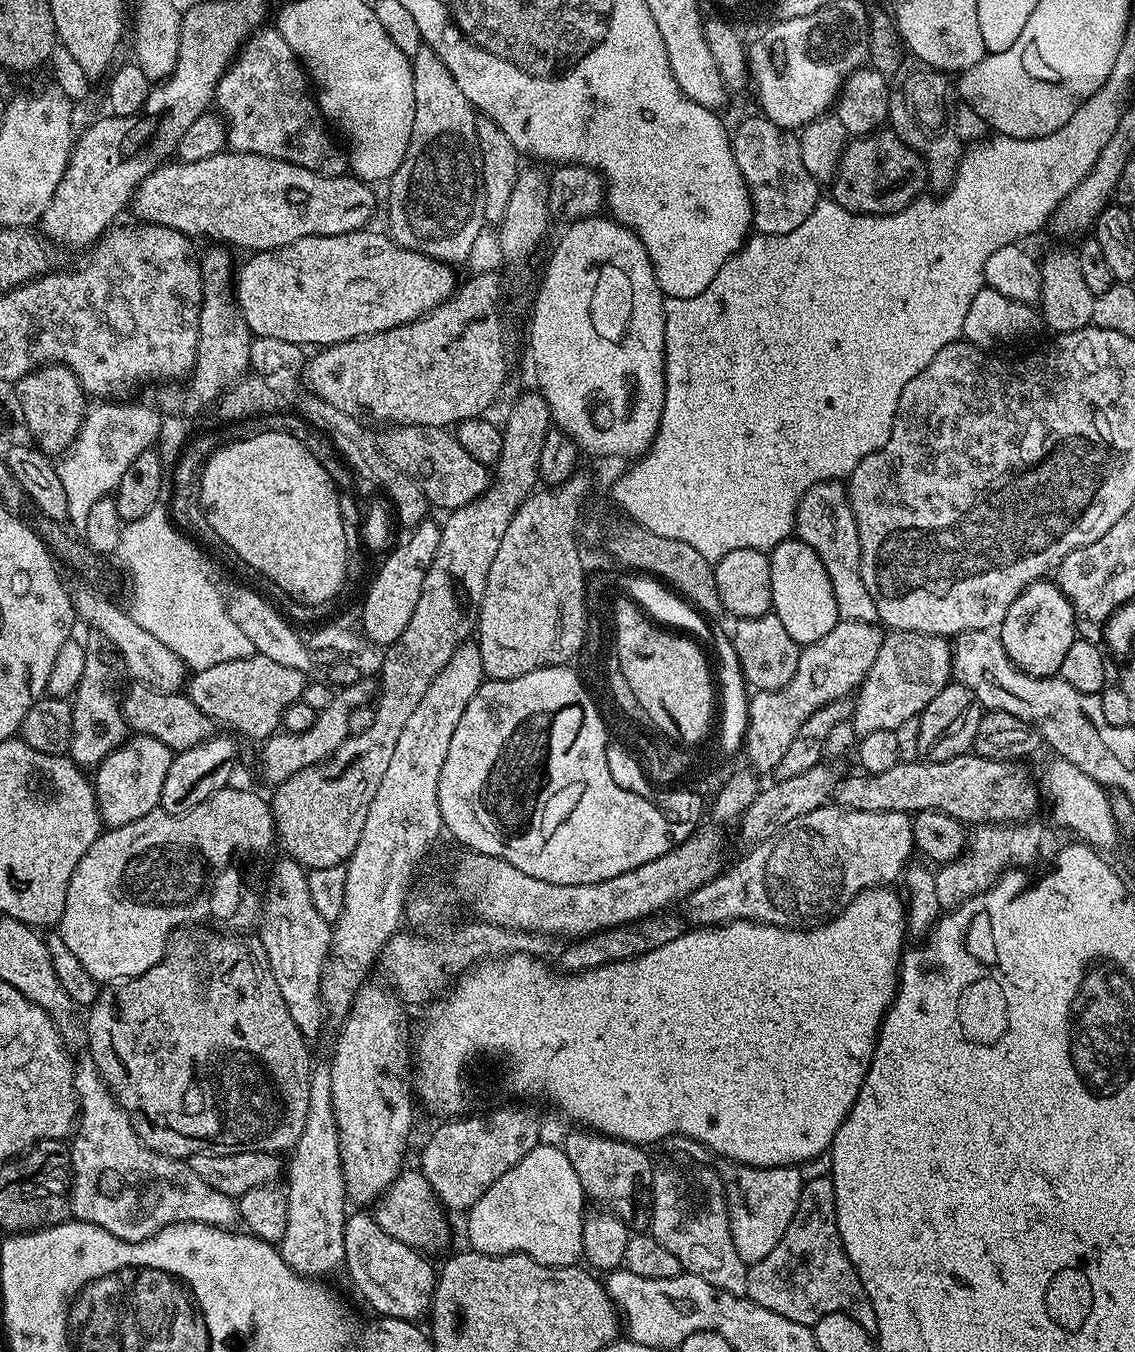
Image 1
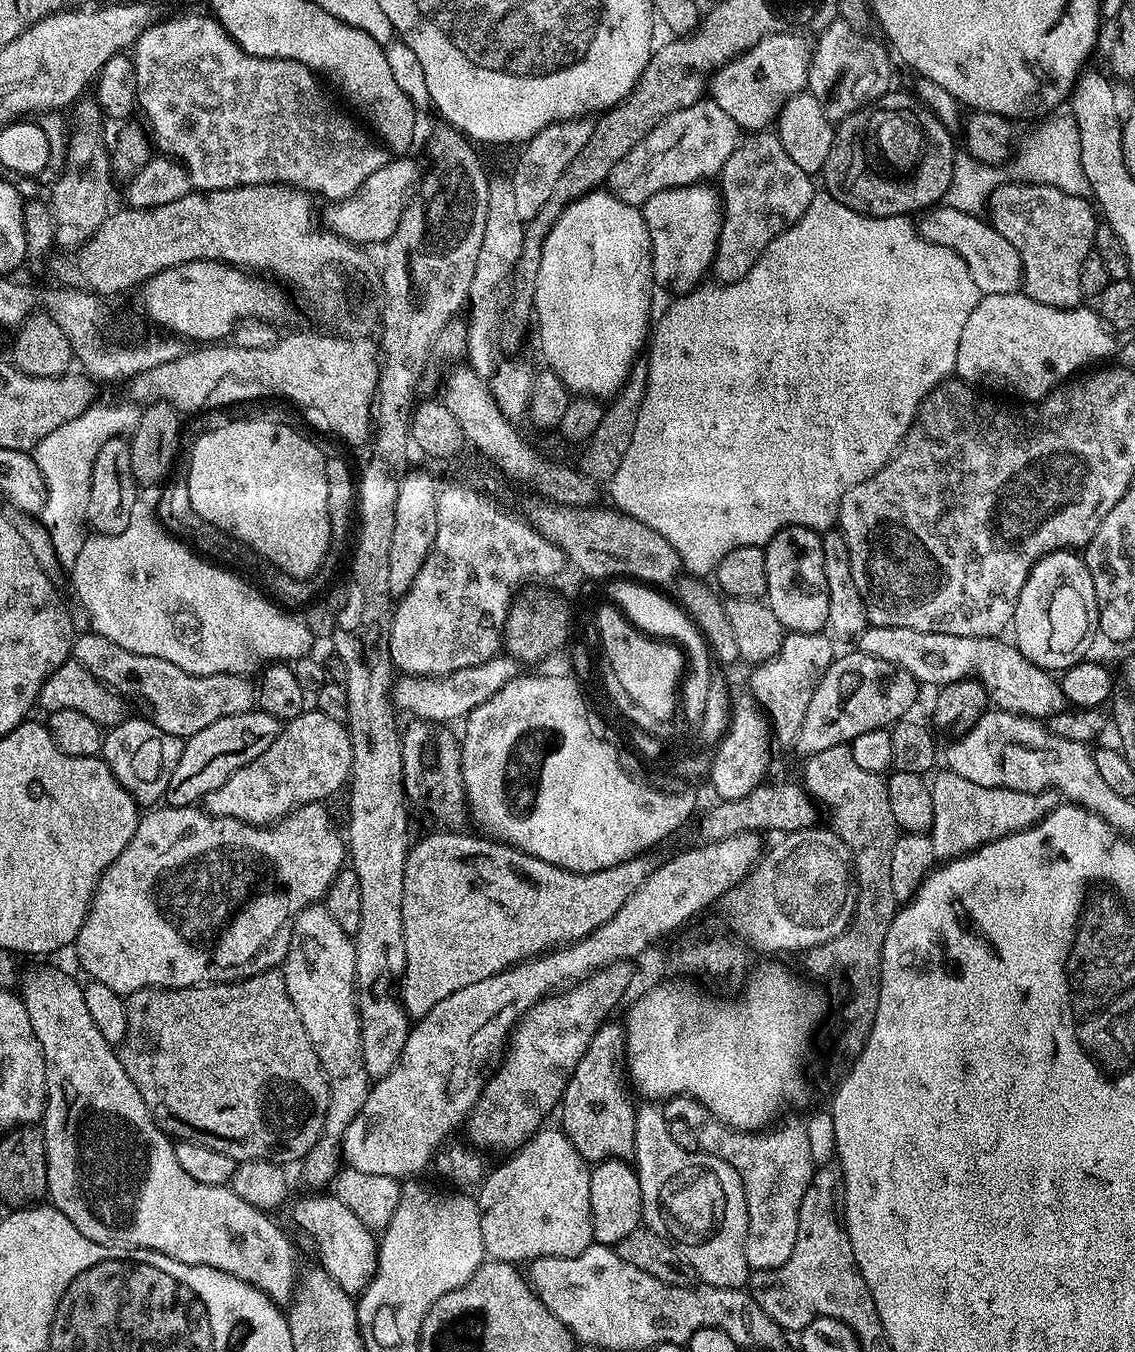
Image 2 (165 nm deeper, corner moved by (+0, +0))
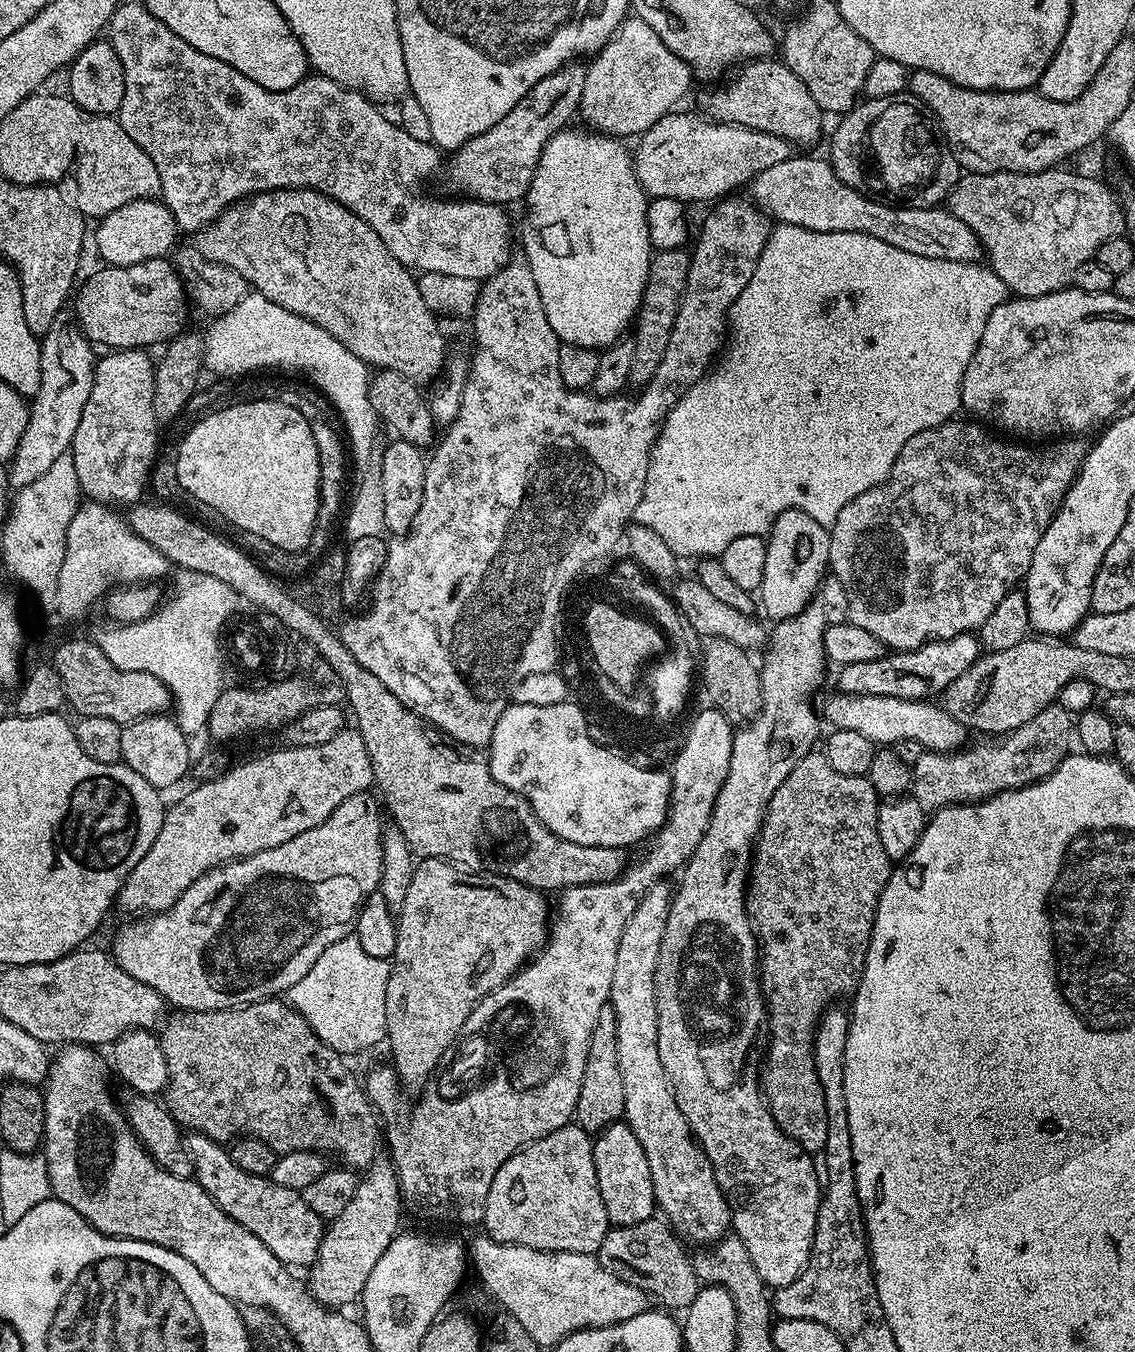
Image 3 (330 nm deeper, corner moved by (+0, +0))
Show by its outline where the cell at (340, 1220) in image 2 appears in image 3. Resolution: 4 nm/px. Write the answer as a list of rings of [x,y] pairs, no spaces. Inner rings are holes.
[[[192,1132],[189,1137],[186,1147],[192,1157],[194,1179],[206,1194],[210,1194],[210,1198],[214,1198],[218,1207],[234,1218],[234,1222],[246,1226],[246,1230],[250,1230],[250,1234],[254,1234],[254,1238],[258,1238],[258,1242],[262,1242],[262,1246],[286,1266],[311,1266],[323,1242],[326,1224],[314,1214],[314,1210],[310,1210],[303,1195],[286,1186],[278,1186],[270,1178],[255,1176],[234,1166],[228,1148],[221,1141],[202,1132]]]

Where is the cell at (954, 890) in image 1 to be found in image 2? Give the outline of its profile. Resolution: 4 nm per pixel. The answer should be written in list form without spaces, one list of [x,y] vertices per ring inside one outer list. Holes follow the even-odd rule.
[[[947,770],[938,772],[930,780],[932,794],[930,835],[934,854],[944,862],[974,852],[984,844],[991,844],[998,838],[1009,836],[1011,832],[1029,828],[1047,812],[1051,812],[1062,800],[1060,793],[1055,790],[1023,792],[1009,788],[991,788],[966,782],[966,778]]]

